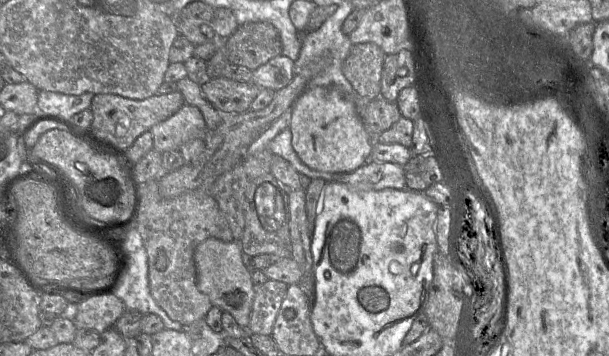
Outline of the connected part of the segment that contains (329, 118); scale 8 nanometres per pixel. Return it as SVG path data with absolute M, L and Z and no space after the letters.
M307 87L292 106L290 130L293 149L311 169L346 174L370 160L374 145L372 137L353 100L336 87Z

